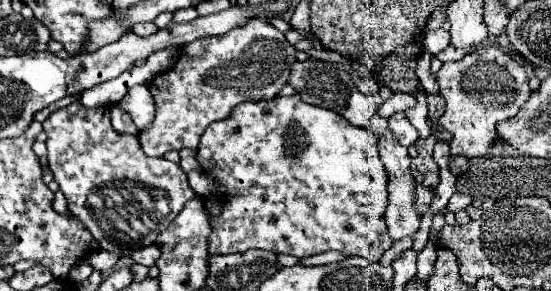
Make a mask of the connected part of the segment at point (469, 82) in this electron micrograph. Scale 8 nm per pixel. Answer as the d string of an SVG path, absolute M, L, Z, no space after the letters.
M494 46L476 48L458 62L442 64L436 74L436 82L440 84L440 94L446 100L446 108L438 124L452 134L452 156L462 154L466 158L472 158L472 154L488 154L490 146L496 142L496 124L512 118L532 94L526 66Z

